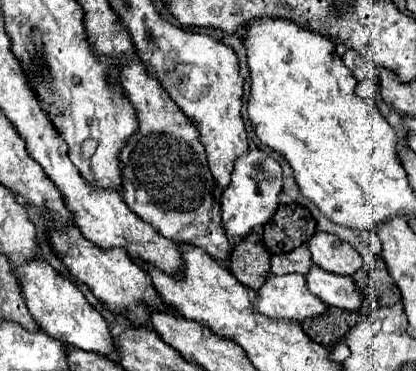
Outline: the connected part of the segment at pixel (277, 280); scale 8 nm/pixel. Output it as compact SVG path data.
M267 274L263 286L257 290L253 306L267 318L305 320L327 310L325 302L309 292L303 274Z

